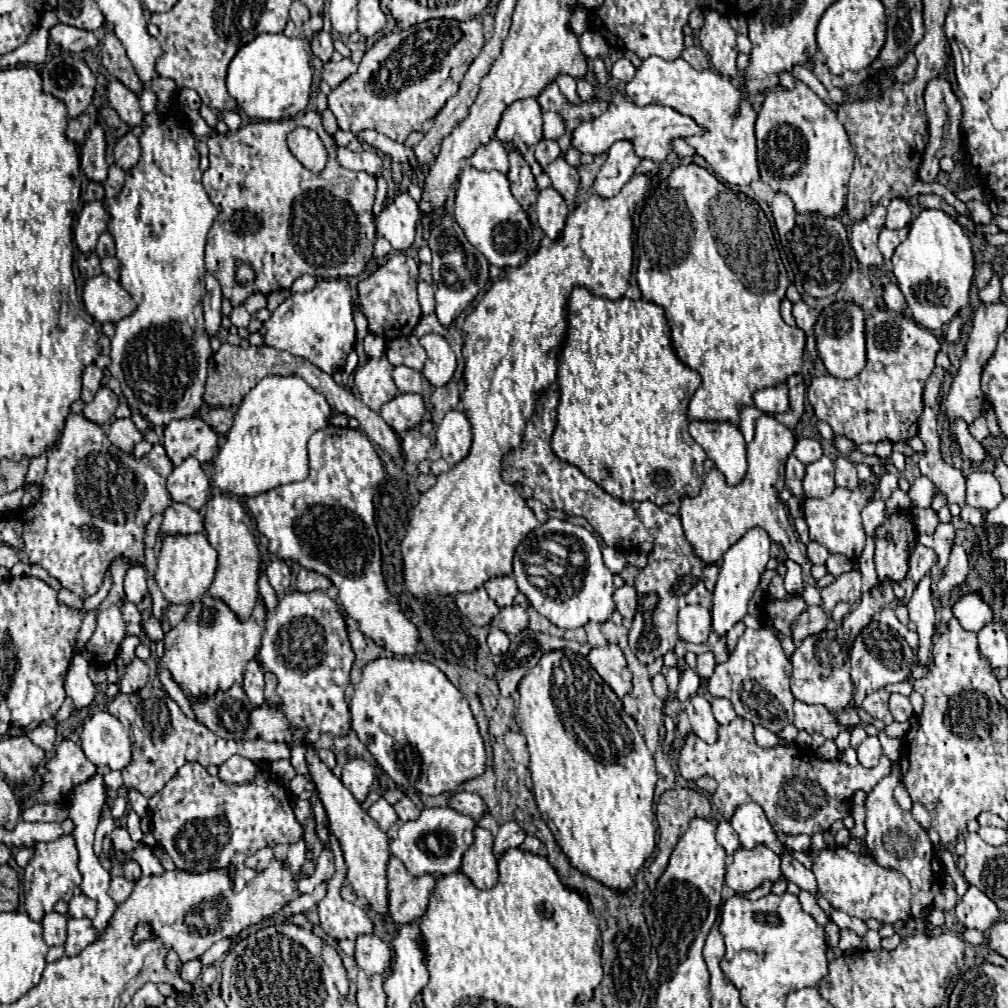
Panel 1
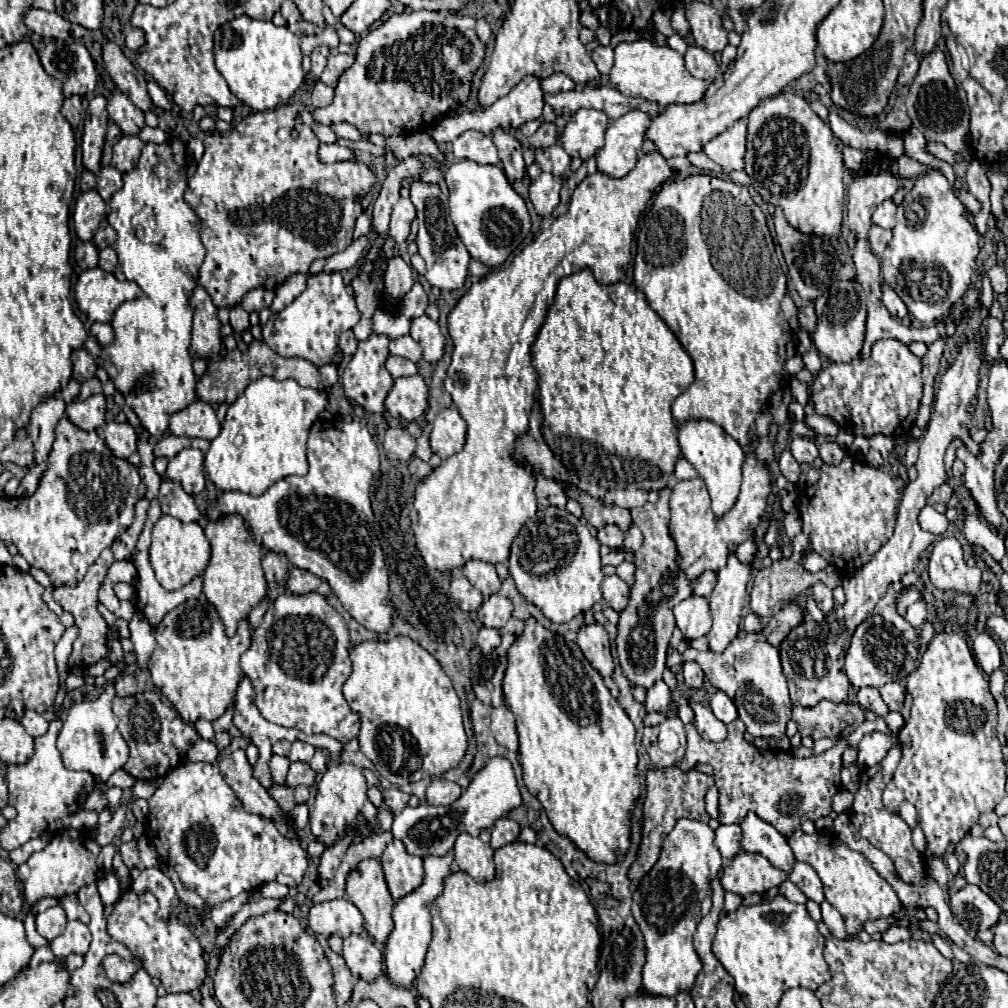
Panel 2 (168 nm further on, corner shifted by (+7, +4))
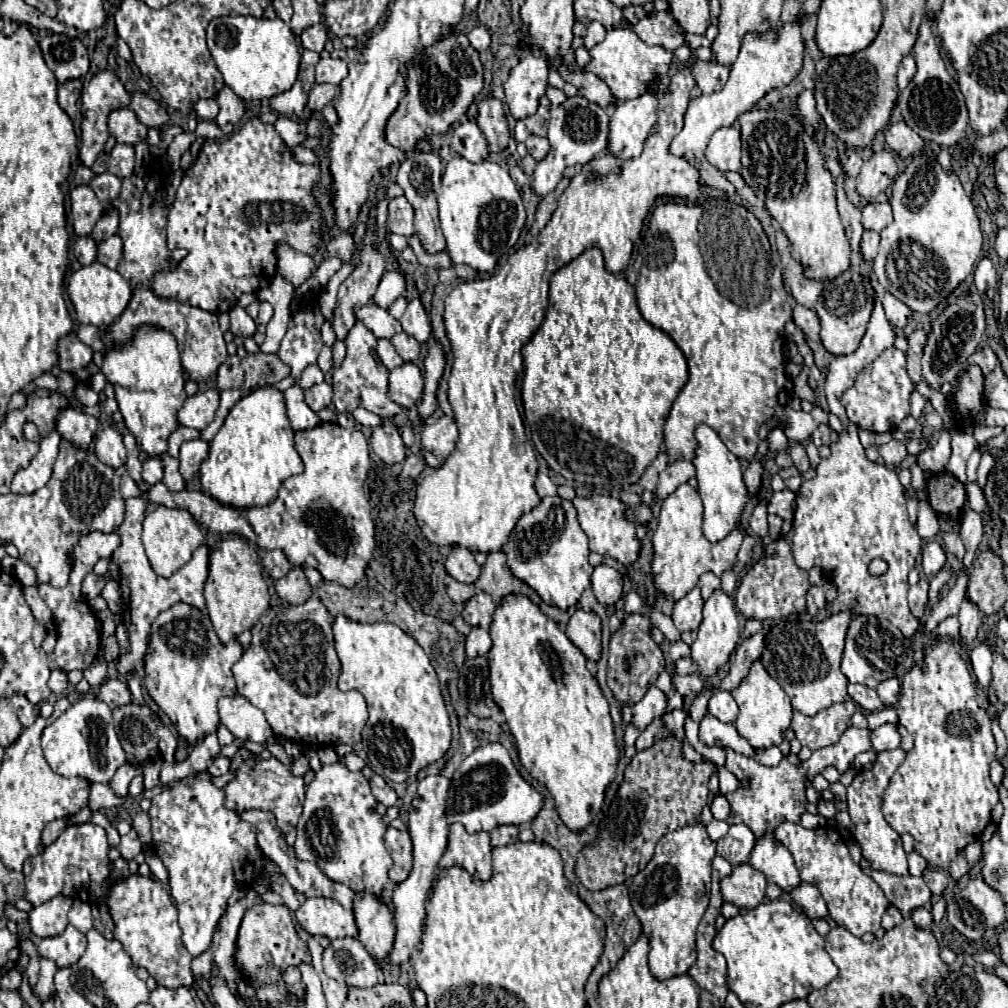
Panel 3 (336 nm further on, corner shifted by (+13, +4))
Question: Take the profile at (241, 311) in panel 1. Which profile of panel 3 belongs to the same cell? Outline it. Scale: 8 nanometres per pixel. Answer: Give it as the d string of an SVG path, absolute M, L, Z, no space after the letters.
M239 306L231 308L229 310L229 316L231 316L231 328L229 330L233 332L233 336L247 338L247 336L253 336L255 334L257 326L255 326L255 322L251 320L251 316L243 308L239 308Z

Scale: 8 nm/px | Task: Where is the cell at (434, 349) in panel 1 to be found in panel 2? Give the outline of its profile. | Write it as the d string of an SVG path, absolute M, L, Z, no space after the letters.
M419 316L411 320L411 338L417 340L423 348L423 360L435 364L443 356L445 336L439 330L439 324L429 316Z

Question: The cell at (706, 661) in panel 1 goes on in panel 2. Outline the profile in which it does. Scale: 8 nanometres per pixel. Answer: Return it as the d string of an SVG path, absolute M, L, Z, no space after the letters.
M685 662L683 664L683 678L685 678L687 688L695 688L695 690L703 688L705 674L703 674L703 670L695 662Z

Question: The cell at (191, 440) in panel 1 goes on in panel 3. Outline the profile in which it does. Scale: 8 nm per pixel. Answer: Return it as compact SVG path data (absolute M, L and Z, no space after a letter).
M205 390L197 394L185 400L183 408L177 414L177 420L181 426L203 430L213 422L213 416L219 404L219 390Z

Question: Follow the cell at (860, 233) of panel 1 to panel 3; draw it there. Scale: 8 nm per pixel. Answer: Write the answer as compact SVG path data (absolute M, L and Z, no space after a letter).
M881 150L881 152L873 152L859 176L857 176L857 194L865 200L865 202L873 202L877 198L877 194L881 194L883 190L887 190L893 180L897 176L897 164L895 164L895 154Z

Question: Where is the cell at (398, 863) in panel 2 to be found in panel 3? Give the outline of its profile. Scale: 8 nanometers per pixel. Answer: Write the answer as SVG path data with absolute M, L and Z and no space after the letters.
M387 828L385 834L385 846L393 858L393 866L389 870L389 878L395 884L401 884L407 880L411 868L413 868L413 848L411 848L411 838L407 832L399 832L395 828Z

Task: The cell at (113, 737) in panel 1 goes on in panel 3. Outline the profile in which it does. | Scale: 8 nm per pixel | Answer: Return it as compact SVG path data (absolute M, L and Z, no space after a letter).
M81 698L71 704L69 710L43 730L41 746L53 772L65 778L79 776L89 782L109 784L115 770L125 764L125 752L113 728L111 708L97 698Z

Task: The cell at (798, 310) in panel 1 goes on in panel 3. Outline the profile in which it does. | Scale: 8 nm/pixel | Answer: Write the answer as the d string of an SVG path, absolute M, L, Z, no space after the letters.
M795 304L793 306L793 322L797 324L797 328L803 330L803 334L809 340L819 340L819 318L817 318L815 310Z

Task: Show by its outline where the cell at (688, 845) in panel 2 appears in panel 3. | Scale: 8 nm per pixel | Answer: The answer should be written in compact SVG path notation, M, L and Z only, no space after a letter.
M683 826L657 842L649 864L631 880L631 906L649 940L649 970L657 980L683 976L695 964L695 930L709 904L713 858L715 842L707 836L705 826Z

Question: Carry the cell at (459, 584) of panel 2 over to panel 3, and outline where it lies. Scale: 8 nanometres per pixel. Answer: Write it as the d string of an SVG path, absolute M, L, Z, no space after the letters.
M445 576L445 588L447 588L447 594L449 594L449 598L453 600L453 602L467 602L473 594L475 594L475 586L473 584L461 584L461 582L457 582L455 578L451 578L451 576Z

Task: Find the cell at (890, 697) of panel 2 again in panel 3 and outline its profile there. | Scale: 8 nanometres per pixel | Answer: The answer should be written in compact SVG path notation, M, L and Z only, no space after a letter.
M889 678L889 680L883 680L879 686L877 686L877 694L881 698L881 702L885 706L895 706L899 696L901 696L901 686L899 686L899 680L897 678Z

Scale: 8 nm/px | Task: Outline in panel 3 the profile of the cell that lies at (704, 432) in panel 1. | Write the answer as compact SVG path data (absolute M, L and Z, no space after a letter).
M699 424L695 430L695 440L697 440L697 448L691 464L695 466L695 478L697 478L699 494L705 506L703 534L707 536L707 540L717 542L725 538L739 524L741 512L747 502L747 488L741 478L741 464L737 456L729 452L729 448L721 442L719 434L713 428L709 428L707 424Z

